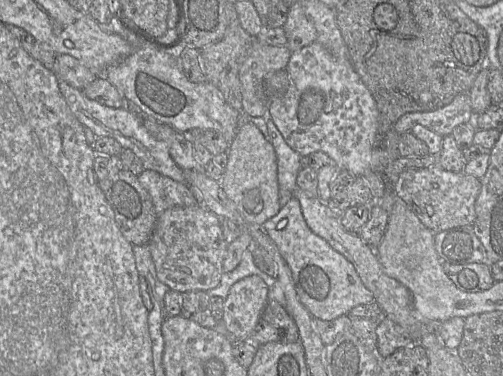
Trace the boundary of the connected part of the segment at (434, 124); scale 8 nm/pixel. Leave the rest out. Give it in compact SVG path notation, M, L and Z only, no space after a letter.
M463 93L441 109L404 114L395 123L394 130L399 134L411 132L413 126L420 124L441 136L447 136L456 126L473 120L470 94Z

